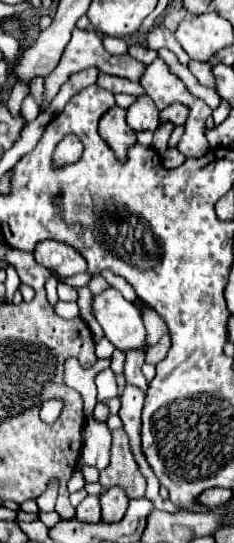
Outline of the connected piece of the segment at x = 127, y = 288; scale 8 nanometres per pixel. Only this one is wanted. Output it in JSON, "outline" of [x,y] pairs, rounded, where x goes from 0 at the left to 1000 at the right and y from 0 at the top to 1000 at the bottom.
{"outline":[[[440,497],[432,501],[440,505],[440,512],[466,519],[466,527],[483,527],[483,530],[500,530],[551,556],[577,556],[585,552],[585,541],[577,541],[577,534],[560,530],[560,523],[526,512],[526,508],[500,508],[500,505],[483,505],[474,497]]]}

